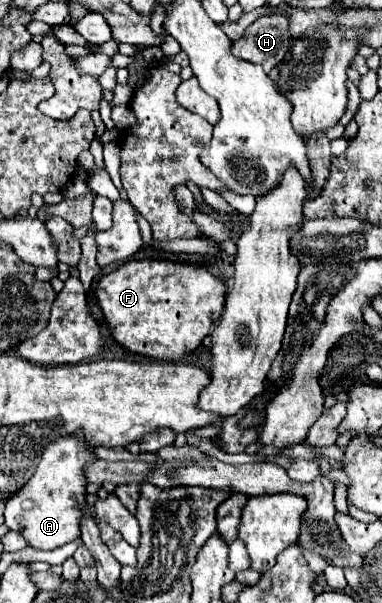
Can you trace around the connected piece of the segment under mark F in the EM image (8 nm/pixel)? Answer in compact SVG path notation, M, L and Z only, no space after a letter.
M131 259L101 277L95 295L109 331L127 351L163 361L193 353L223 313L227 287L207 267L169 259Z

